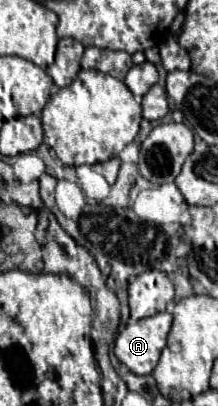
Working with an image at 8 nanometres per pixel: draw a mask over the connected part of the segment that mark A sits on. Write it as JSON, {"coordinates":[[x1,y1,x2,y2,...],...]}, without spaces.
{"coordinates":[[163,311,149,319,133,319,115,339,115,357,135,375,149,375,167,343,173,317]]}

